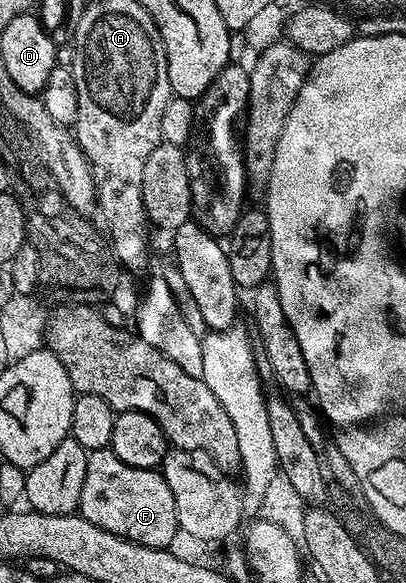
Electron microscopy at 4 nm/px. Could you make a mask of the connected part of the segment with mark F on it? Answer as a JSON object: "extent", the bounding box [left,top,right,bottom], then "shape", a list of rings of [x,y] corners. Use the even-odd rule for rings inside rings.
{"extent":[78,447,178,549],"shape":[[[111,447],[89,452],[86,462],[86,482],[82,482],[82,498],[78,512],[90,522],[94,522],[94,526],[98,526],[110,534],[118,534],[123,540],[129,540],[142,546],[167,549],[171,545],[168,543],[178,536],[174,494],[170,490],[170,486],[166,486],[163,475],[150,468],[126,466],[126,462],[122,462],[122,458],[118,458],[112,453]]]}

